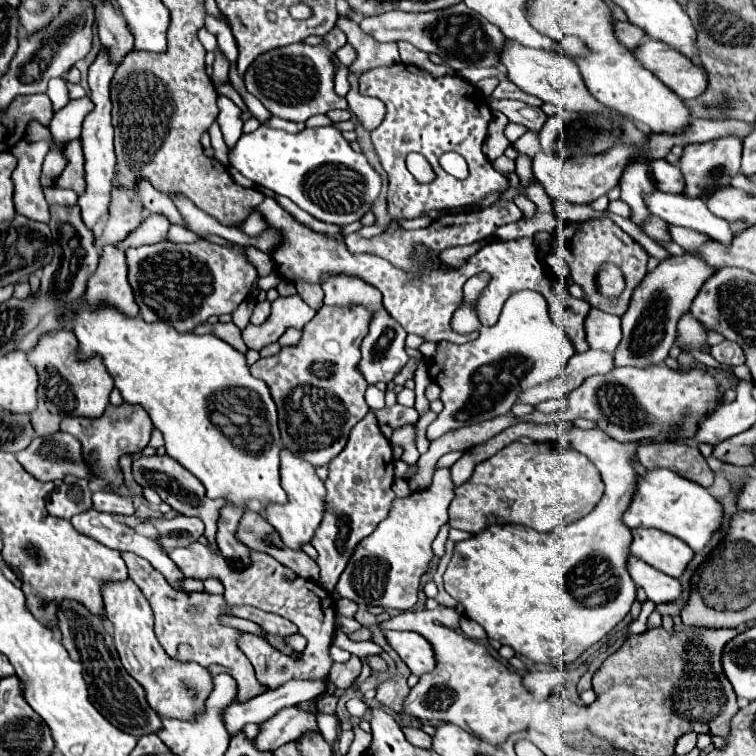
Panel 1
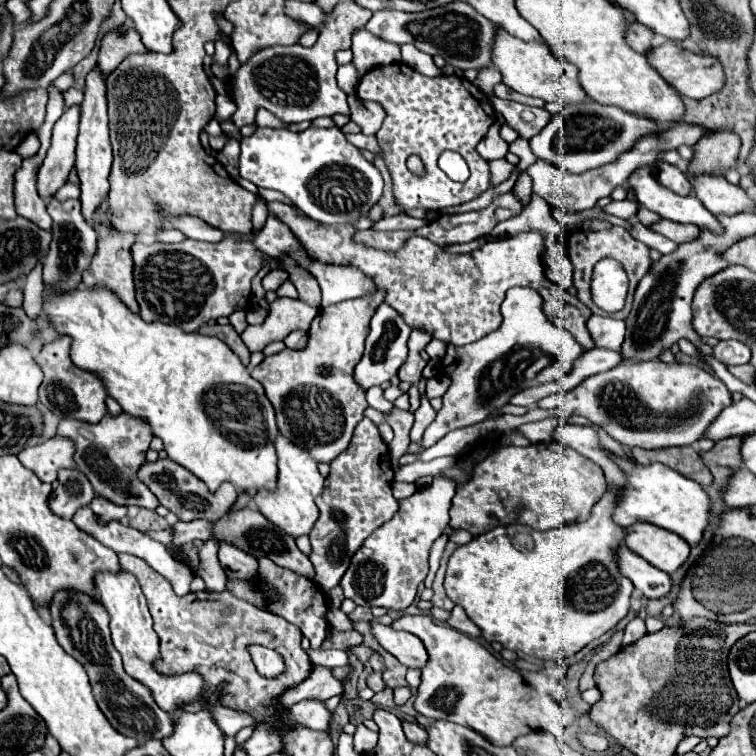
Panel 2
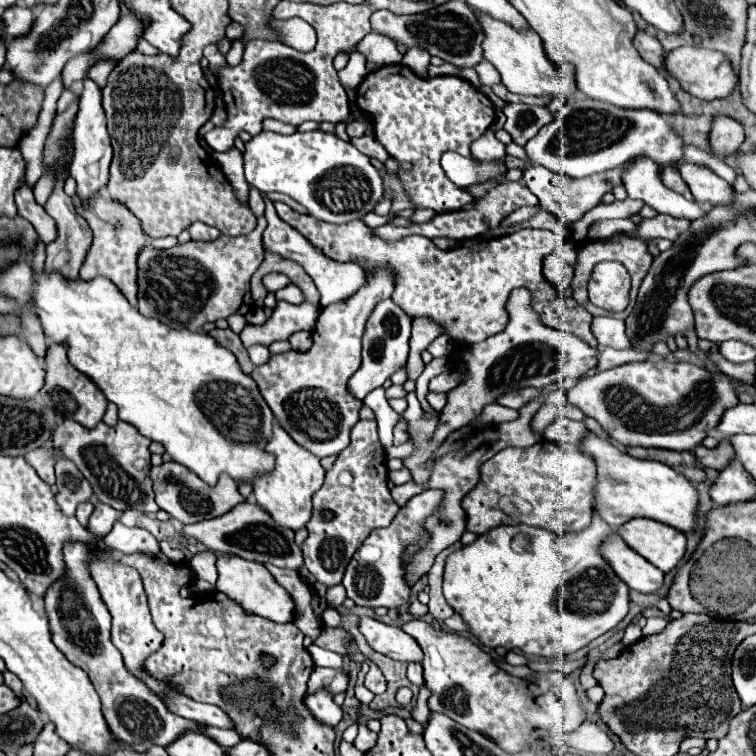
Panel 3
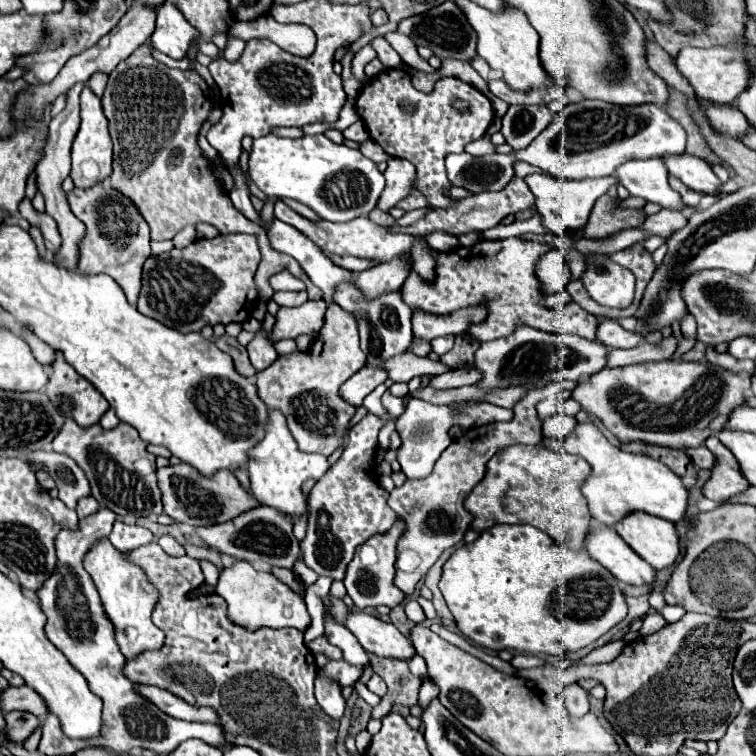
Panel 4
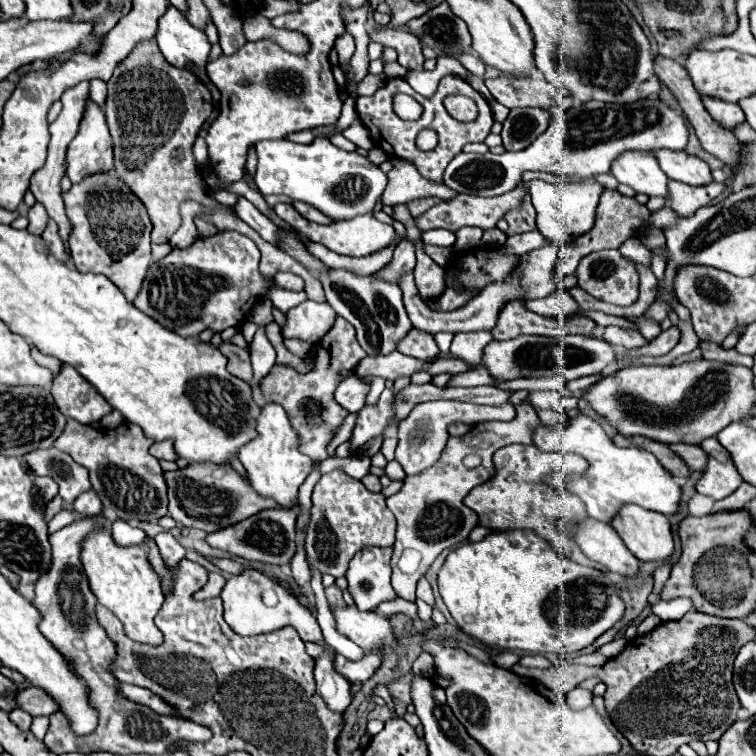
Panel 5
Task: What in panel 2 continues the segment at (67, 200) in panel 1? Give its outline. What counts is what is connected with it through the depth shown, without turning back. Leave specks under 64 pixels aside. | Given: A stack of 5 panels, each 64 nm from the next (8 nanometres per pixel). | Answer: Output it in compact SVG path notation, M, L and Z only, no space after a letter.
M66 182L54 196L56 198L78 198L80 196L80 188L74 182Z

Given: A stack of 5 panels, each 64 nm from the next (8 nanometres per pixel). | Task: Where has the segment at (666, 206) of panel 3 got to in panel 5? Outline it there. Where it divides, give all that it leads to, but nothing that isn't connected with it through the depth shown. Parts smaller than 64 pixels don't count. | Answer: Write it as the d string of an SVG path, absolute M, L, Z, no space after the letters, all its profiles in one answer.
M622 152L612 162L610 172L616 176L618 182L634 188L636 192L648 196L668 196L668 178L664 176L664 172L660 172L660 166L650 152Z

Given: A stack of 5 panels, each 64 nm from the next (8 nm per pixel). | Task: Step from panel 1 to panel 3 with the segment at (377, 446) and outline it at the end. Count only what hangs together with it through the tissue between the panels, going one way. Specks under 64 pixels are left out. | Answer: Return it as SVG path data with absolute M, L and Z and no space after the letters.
M360 420L350 432L348 448L340 452L334 466L326 472L322 488L312 496L312 520L306 524L308 538L302 544L302 554L304 566L318 582L326 586L340 584L350 558L368 534L394 520L400 508L394 504L386 480L386 454L378 440L376 420Z

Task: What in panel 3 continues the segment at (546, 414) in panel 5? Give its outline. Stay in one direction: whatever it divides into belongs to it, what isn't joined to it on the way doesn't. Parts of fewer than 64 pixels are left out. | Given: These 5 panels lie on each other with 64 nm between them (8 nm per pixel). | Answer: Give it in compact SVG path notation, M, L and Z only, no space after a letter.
M564 414L554 420L546 430L544 430L544 438L552 440L556 444L570 444L570 446L580 446L580 440L586 432L584 422L574 422L570 418L566 418Z

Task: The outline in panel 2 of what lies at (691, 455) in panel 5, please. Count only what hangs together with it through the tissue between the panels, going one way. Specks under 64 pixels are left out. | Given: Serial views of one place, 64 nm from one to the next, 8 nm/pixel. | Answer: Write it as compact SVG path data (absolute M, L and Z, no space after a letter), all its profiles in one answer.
M740 436L718 440L710 452L700 452L700 456L704 462L716 462L718 466L728 466L732 470L744 468L744 462L740 460L740 440Z

